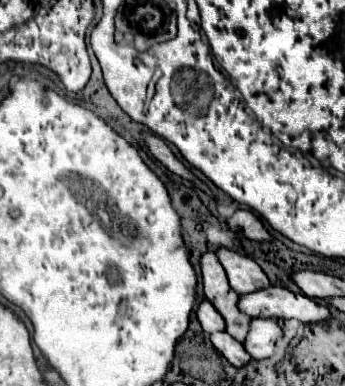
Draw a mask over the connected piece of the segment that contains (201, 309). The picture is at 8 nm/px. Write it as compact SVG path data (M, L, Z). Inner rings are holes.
M202 300L202 302L198 304L196 318L198 318L202 330L208 332L208 334L210 334L210 330L224 330L224 326L222 326L222 316L214 310L214 306L212 306L208 300Z

